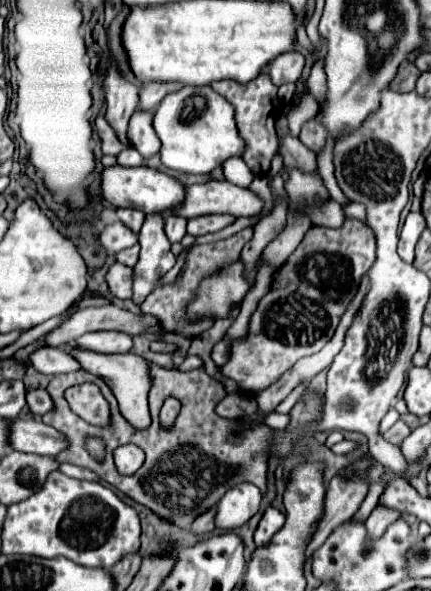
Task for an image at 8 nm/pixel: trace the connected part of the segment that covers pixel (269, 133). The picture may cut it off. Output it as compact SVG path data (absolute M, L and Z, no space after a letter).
M261 74L261 78L255 78L253 82L239 84L233 80L221 80L213 82L211 88L225 96L235 106L235 120L239 134L245 138L247 148L243 152L245 164L263 164L263 170L269 172L269 162L277 152L277 136L275 136L275 120L281 114L283 102L277 98L277 86L271 82L267 74Z

